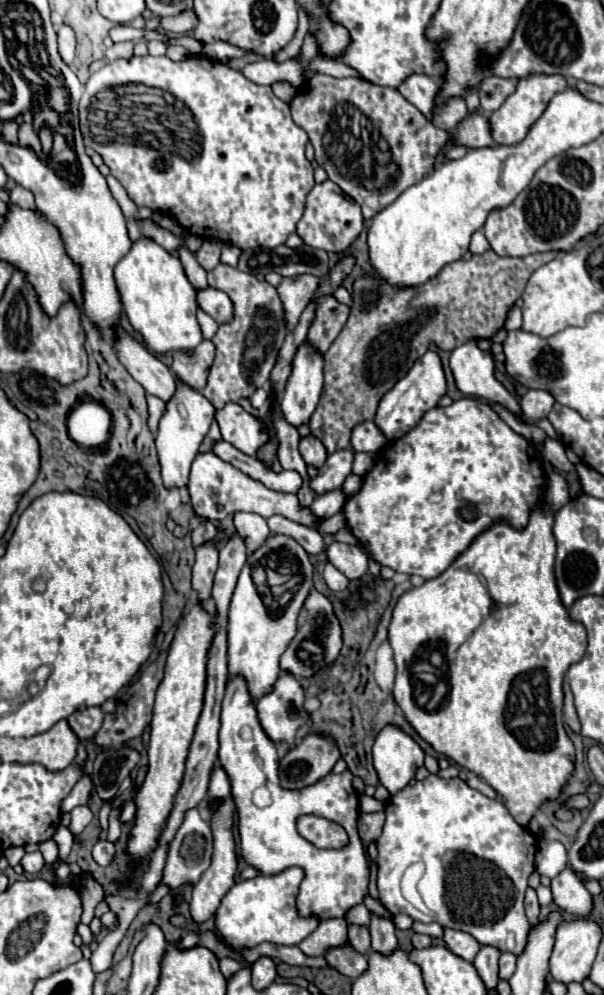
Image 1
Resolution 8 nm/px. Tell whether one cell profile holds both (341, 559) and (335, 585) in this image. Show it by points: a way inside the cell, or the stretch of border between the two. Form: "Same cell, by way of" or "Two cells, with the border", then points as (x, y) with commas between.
Two cells, with the border (329, 562), (338, 571), (346, 575), (349, 580)

